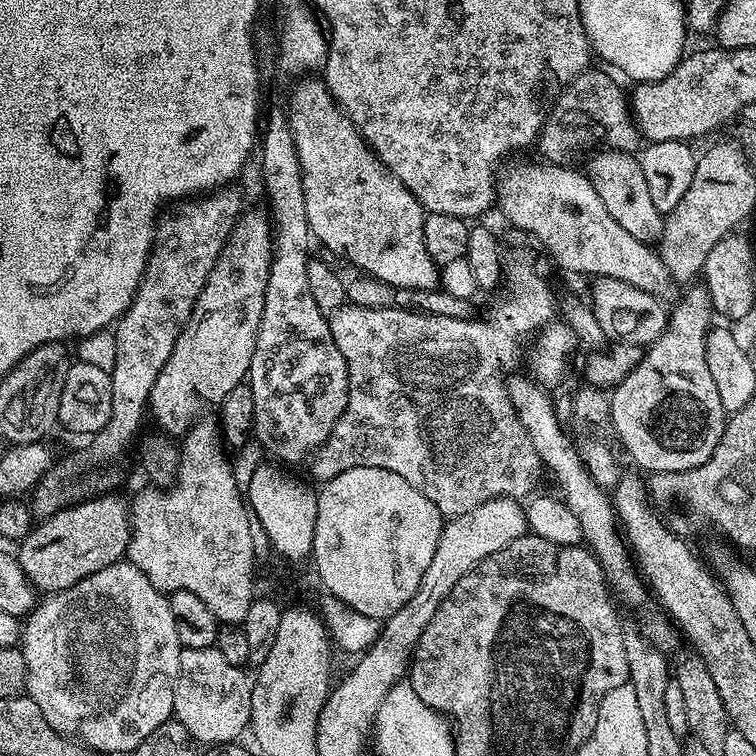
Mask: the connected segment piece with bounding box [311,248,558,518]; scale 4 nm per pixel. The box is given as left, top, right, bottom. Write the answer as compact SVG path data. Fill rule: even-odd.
M524 248L514 249L509 256L507 253L506 263L502 268L504 297L489 310L485 320L440 317L411 308L395 306L363 308L349 302L345 303L343 308L331 313L328 325L338 350L342 350L342 358L346 358L346 366L348 367L348 405L342 418L337 422L332 437L324 443L319 452L315 453L314 459L311 461L311 464L313 463L313 477L311 476L311 479L327 482L338 478L338 474L342 474L346 470L354 470L356 466L378 466L378 470L394 470L394 474L406 478L406 482L410 482L410 486L414 486L414 490L422 490L422 494L426 494L426 498L430 498L430 502L434 502L434 506L438 506L441 516L445 518L461 516L491 500L527 497L529 495L527 492L535 486L536 479L539 478L540 472L542 473L542 463L528 437L528 432L522 426L516 407L512 405L512 399L508 392L509 385L506 383L506 376L504 378L504 372L512 374L519 369L516 367L520 364L520 351L523 350L524 343L529 339L528 344L541 329L546 328L558 316L556 292L552 289L551 282L535 268L535 264L535 258Z

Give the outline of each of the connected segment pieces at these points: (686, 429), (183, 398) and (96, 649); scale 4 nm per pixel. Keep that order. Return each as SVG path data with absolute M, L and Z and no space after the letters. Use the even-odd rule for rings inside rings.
M703 286L690 289L685 294L684 301L676 309L671 309L668 331L652 343L641 355L638 367L611 393L611 427L616 428L629 458L638 467L645 468L645 473L681 472L702 466L702 462L706 462L706 458L714 454L722 438L726 413L722 398L718 398L710 366L706 366L706 342L713 324L712 299L708 289Z
M245 211L231 234L228 236L226 246L222 250L222 254L218 258L218 262L214 266L214 270L210 270L210 278L206 282L206 286L202 290L202 294L198 298L198 302L194 306L194 310L190 314L188 324L178 334L178 338L174 342L174 350L170 354L170 358L166 362L166 366L162 366L162 374L158 374L158 382L154 382L154 390L150 390L150 398L148 399L148 407L150 409L151 419L156 419L156 424L161 433L167 434L172 438L180 438L185 435L197 423L196 415L200 412L200 392L220 392L227 394L234 390L235 387L243 385L246 377L249 375L252 367L252 359L256 350L256 339L260 334L260 323L264 314L264 295L268 286L268 275L272 270L272 259L274 257L274 228L270 223L269 217L264 216L260 212Z
M121 562L106 570L98 570L66 590L45 595L26 617L26 623L22 628L22 651L28 671L27 695L31 696L34 702L38 702L42 714L50 722L50 726L54 726L54 730L58 730L64 736L79 740L89 749L97 748L100 752L132 754L143 740L150 738L154 730L158 730L163 723L173 719L174 690L180 677L180 653L182 651L178 638L178 622L174 618L171 599L165 593L159 592L154 582L131 562Z

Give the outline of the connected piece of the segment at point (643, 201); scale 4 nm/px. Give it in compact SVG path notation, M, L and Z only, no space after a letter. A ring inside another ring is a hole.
M600 150L596 157L586 167L587 175L592 181L594 190L598 190L598 198L610 210L614 222L634 234L643 244L655 245L660 235L664 233L665 213L654 206L650 199L650 189L646 186L646 178L642 174L642 166L639 159L631 152L613 152L611 150Z

